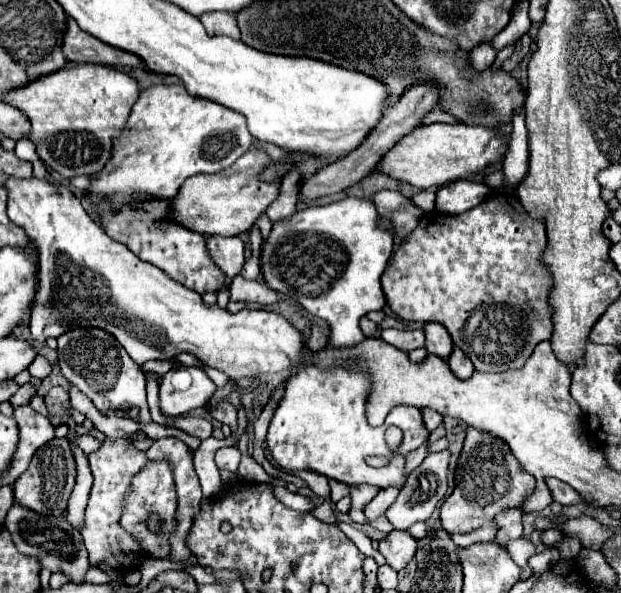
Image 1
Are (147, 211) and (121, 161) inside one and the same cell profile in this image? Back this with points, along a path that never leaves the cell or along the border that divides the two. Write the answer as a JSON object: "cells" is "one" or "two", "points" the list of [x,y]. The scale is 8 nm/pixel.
{"cells":"two","points":[[97,205],[106,202],[111,211],[117,212],[125,205],[136,207],[139,203],[147,202],[151,199],[170,200]]}

